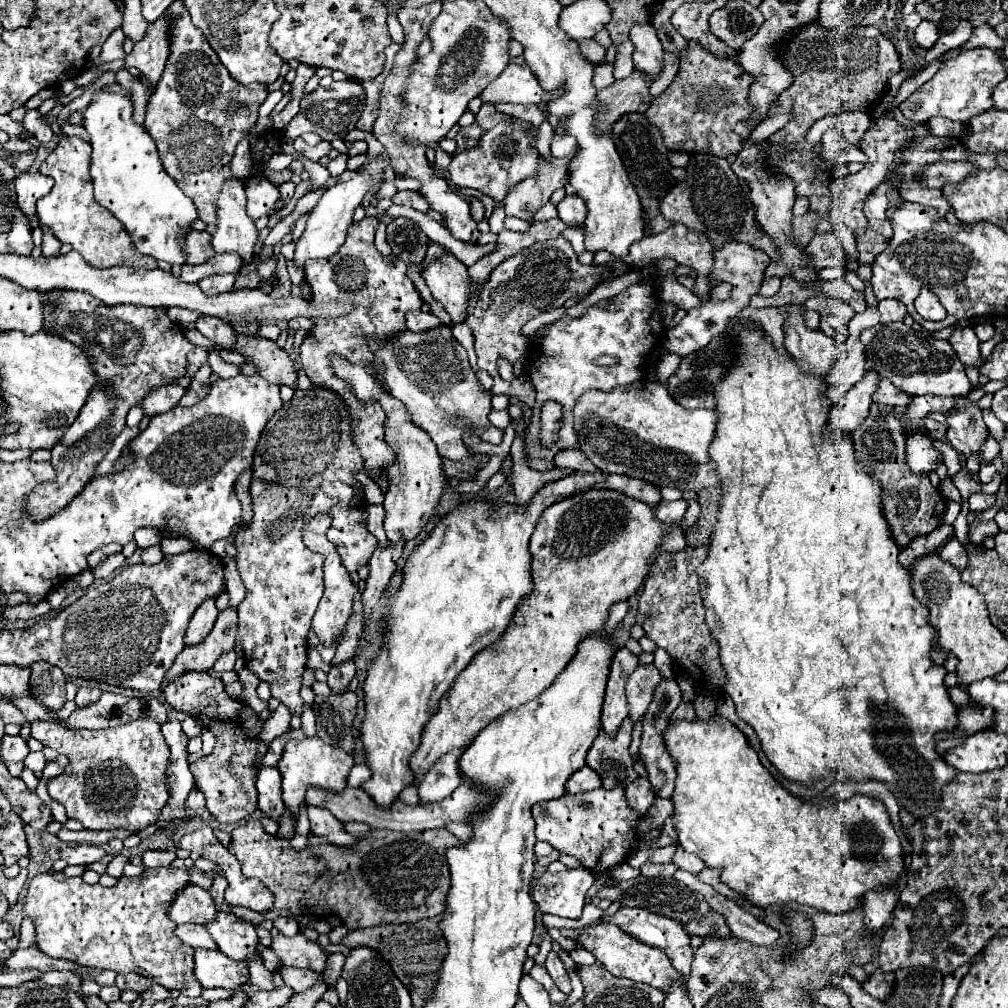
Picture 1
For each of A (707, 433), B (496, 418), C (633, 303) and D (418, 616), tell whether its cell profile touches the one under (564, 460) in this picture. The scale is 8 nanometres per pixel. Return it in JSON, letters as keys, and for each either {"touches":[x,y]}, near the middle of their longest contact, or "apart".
{"A":{"touches":[587,458]},"B":"apart","C":{"touches":[564,449]},"D":{"touches":[583,471]}}

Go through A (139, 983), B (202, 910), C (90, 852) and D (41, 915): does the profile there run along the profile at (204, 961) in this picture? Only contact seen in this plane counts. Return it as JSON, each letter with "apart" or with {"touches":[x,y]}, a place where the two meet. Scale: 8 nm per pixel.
{"A":"apart","B":"apart","C":"apart","D":{"touches":[194,969]}}

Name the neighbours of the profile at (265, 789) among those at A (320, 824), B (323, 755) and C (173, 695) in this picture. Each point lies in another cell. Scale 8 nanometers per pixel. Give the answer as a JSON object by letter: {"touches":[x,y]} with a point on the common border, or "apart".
{"A":"apart","B":{"touches":[281,788]},"C":{"touches":[256,787]}}

